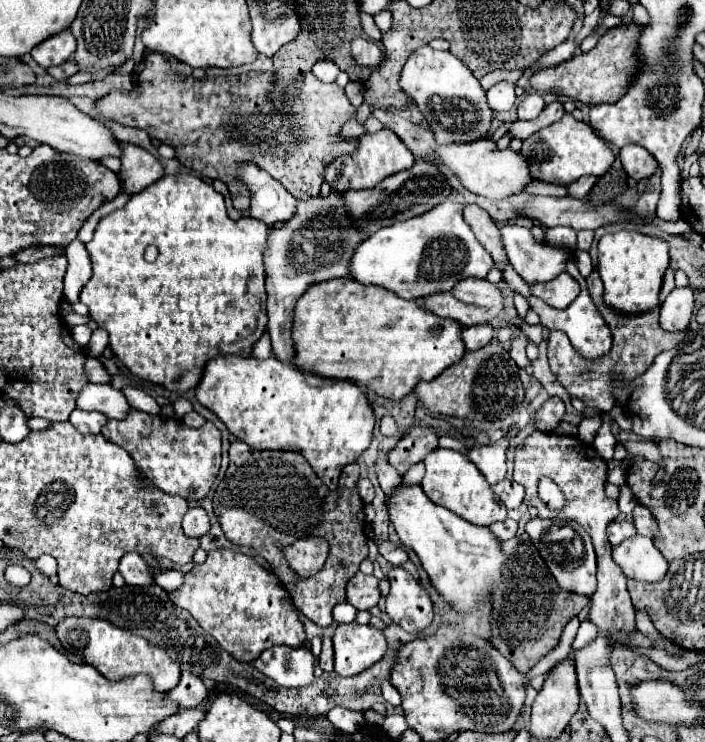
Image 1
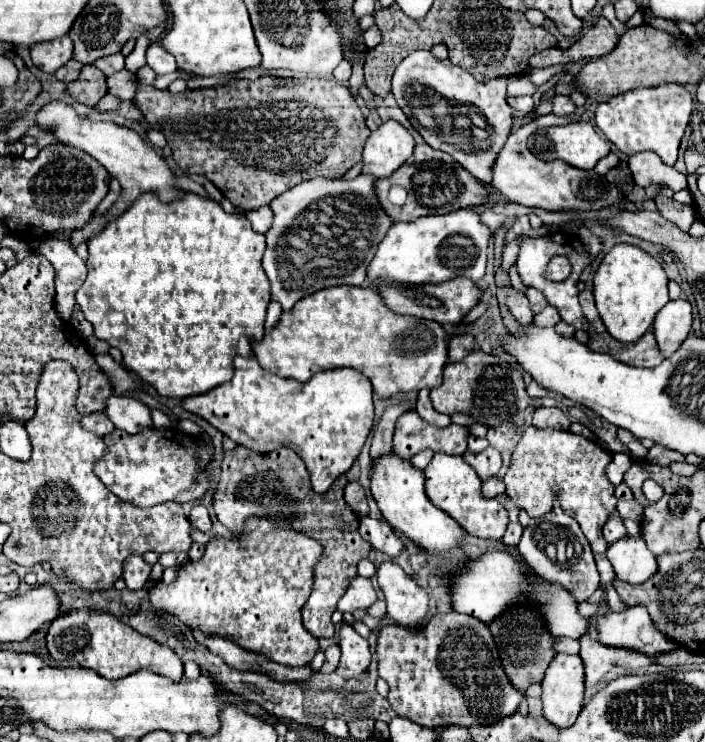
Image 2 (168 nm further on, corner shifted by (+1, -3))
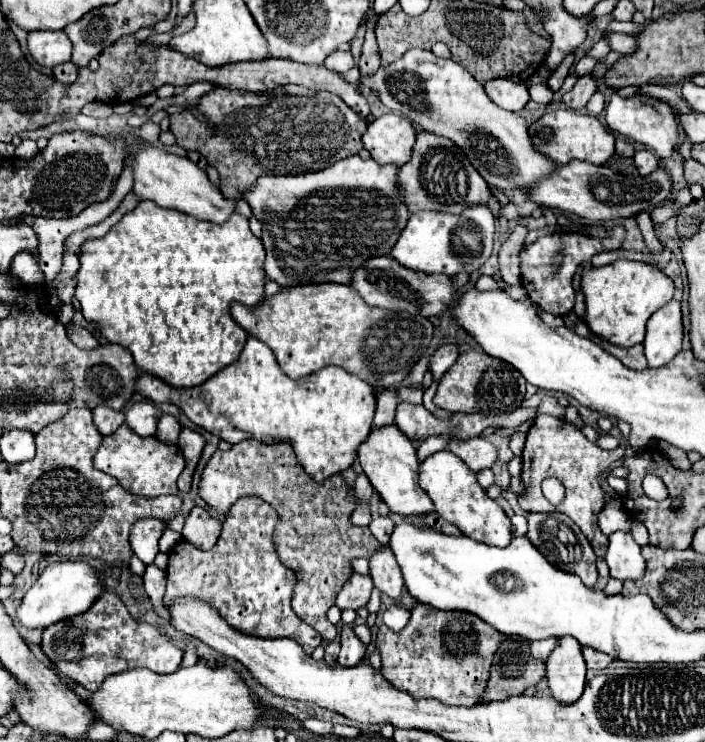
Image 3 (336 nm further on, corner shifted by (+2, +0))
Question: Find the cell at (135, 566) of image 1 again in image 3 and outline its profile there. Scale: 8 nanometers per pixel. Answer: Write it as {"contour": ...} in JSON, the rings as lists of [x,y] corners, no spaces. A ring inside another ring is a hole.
{"contour":[[[143,519],[133,525],[131,537],[129,537],[131,549],[145,565],[153,563],[155,555],[159,553],[159,539],[165,529],[167,529],[167,525],[163,525],[163,521],[155,521],[155,519]]]}

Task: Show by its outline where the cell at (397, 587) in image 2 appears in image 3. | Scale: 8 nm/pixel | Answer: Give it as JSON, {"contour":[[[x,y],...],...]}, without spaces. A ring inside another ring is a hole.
{"contour":[[[381,547],[369,557],[369,577],[373,585],[391,599],[399,599],[405,589],[401,569],[389,547]]]}

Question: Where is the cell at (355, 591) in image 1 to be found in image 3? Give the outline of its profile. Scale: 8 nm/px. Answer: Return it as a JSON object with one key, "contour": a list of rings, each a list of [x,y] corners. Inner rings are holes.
{"contour":[[[353,573],[347,579],[347,583],[343,585],[341,593],[337,595],[337,607],[341,611],[343,609],[359,609],[359,607],[365,607],[367,601],[369,601],[371,589],[373,589],[373,581],[371,581],[369,575]]]}

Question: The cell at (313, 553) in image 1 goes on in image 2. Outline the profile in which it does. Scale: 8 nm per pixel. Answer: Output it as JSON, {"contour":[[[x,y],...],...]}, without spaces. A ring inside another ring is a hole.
{"contour":[[[250,518],[250,520],[254,522],[248,522],[240,538],[210,540],[206,544],[206,554],[200,562],[184,564],[178,570],[178,576],[172,584],[160,582],[154,588],[150,588],[150,600],[156,610],[176,614],[186,626],[232,640],[234,644],[240,644],[240,648],[244,650],[264,654],[274,662],[288,666],[310,664],[310,660],[318,650],[318,640],[302,626],[300,610],[310,596],[314,566],[322,556],[322,546],[300,532],[288,528],[276,528],[268,520],[260,520],[260,518]]]}

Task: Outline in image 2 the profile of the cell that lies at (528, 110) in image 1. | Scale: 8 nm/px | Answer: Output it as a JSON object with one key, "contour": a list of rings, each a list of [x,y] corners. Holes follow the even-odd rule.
{"contour":[[[518,96],[518,98],[508,98],[508,104],[516,110],[520,110],[522,114],[530,114],[534,112],[534,98],[532,96]]]}

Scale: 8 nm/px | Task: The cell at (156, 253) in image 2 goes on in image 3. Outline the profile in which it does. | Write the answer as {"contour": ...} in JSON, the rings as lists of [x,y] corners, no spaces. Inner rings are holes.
{"contour":[[[141,201],[105,237],[93,239],[93,241],[85,241],[81,245],[79,259],[81,259],[81,269],[79,269],[79,275],[77,275],[75,297],[81,303],[83,317],[89,323],[93,323],[97,327],[97,331],[107,341],[119,343],[119,345],[127,347],[133,353],[133,359],[135,359],[135,363],[137,363],[137,367],[141,371],[151,373],[151,375],[163,379],[165,383],[169,383],[173,387],[195,387],[195,385],[201,385],[209,377],[213,377],[217,371],[221,371],[223,367],[231,365],[239,357],[239,353],[241,353],[241,349],[243,349],[243,345],[247,341],[247,333],[231,319],[229,303],[231,301],[239,301],[239,303],[251,307],[251,305],[255,305],[255,303],[259,303],[263,299],[263,281],[265,281],[263,261],[265,261],[265,249],[263,249],[263,243],[251,233],[249,221],[243,215],[239,215],[239,213],[233,213],[225,225],[215,225],[215,223],[209,223],[209,221],[199,221],[199,219],[195,219],[191,215],[185,215],[181,211],[175,211],[175,209],[157,207],[151,201]]]}

